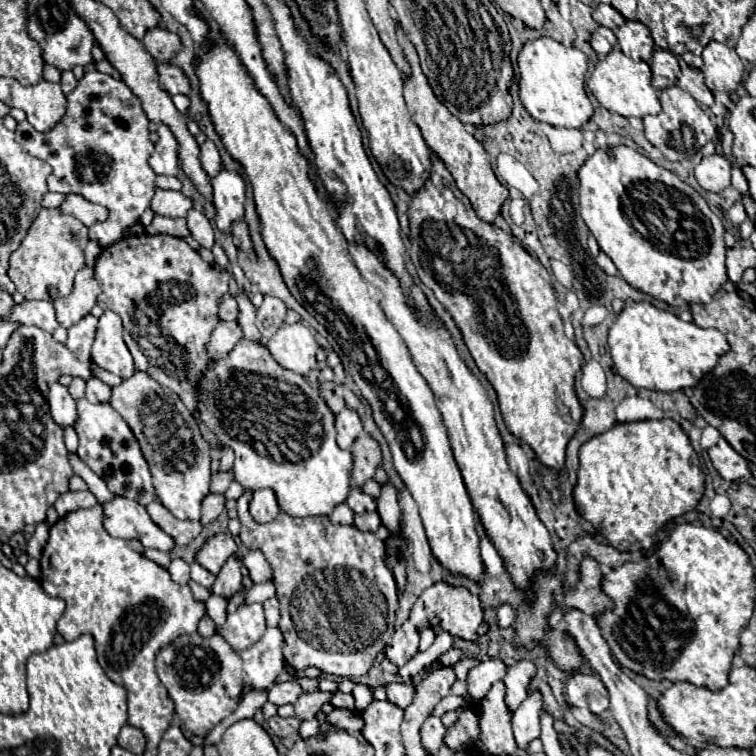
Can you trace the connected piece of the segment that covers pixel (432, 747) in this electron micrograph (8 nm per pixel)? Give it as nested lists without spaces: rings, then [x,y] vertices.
[[[431,714],[431,716],[423,722],[423,726],[421,726],[421,742],[423,742],[423,748],[425,748],[427,752],[435,754],[435,752],[441,748],[441,744],[443,744],[445,732],[447,732],[447,728],[443,726],[441,718],[437,718],[437,716]]]

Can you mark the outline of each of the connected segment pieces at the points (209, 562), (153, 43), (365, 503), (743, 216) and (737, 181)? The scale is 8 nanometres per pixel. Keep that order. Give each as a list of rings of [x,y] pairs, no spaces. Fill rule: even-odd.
[[[215,534],[197,550],[195,560],[211,574],[219,574],[225,560],[235,552],[237,552],[237,544],[229,534]]]
[[[161,26],[147,30],[147,34],[143,36],[141,42],[143,42],[145,50],[157,62],[169,62],[175,56],[175,52],[181,48],[179,36],[173,34],[173,32],[169,32],[167,28],[161,28]]]
[[[351,488],[349,496],[347,496],[347,504],[355,514],[363,514],[363,512],[373,512],[377,508],[375,498],[371,498],[369,494],[365,494],[359,488]]]
[[[735,202],[735,204],[729,208],[729,218],[731,218],[731,222],[733,222],[735,226],[739,226],[741,222],[747,220],[747,212],[745,212],[745,208],[743,208],[741,202]]]
[[[733,168],[733,172],[731,172],[731,186],[733,186],[737,192],[741,192],[741,194],[745,194],[745,192],[749,190],[747,180],[745,180],[745,176],[743,176],[743,172],[741,172],[741,170],[737,170],[737,168]]]

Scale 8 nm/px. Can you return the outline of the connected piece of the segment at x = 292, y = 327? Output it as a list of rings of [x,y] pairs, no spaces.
[[[297,322],[297,324],[283,324],[277,334],[267,342],[269,352],[273,358],[287,370],[297,374],[307,374],[317,366],[315,354],[319,350],[311,330]]]

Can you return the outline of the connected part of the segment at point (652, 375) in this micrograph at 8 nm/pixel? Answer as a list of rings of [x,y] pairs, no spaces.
[[[629,302],[625,310],[617,316],[609,330],[609,348],[617,372],[635,388],[647,388],[657,392],[675,392],[685,388],[695,388],[729,350],[729,342],[715,328],[699,328],[693,322],[683,322],[671,312],[659,310],[647,302]]]

